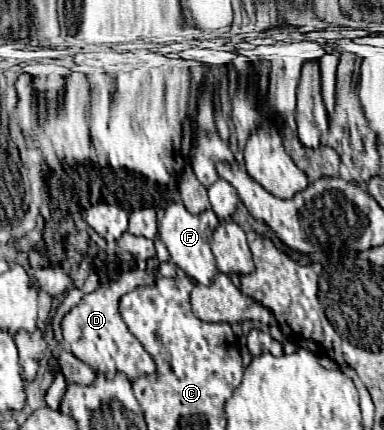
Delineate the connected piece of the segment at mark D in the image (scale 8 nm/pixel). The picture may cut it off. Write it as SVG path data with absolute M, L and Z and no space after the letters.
M130 270L122 272L116 280L110 280L106 284L100 284L94 292L86 294L74 308L70 308L64 318L62 318L62 336L64 336L64 346L92 366L98 372L104 372L106 376L114 376L114 372L124 372L130 380L142 376L142 374L152 374L154 372L154 362L150 354L142 348L136 336L130 334L126 322L120 316L118 302L124 294L134 290L134 286L150 282L152 274L146 270Z

